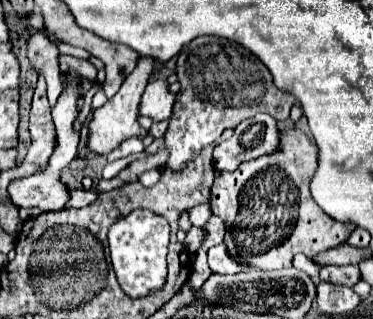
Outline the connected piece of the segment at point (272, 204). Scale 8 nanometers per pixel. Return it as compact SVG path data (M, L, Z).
M297 128L281 132L281 146L275 154L259 156L257 160L249 160L241 164L235 172L221 172L215 176L211 188L211 212L227 224L227 234L231 234L237 256L257 256L257 266L263 270L281 270L291 268L293 256L303 252L305 256L313 258L321 250L335 248L351 236L353 226L345 222L337 222L329 218L311 198L309 184L317 170L317 146Z

